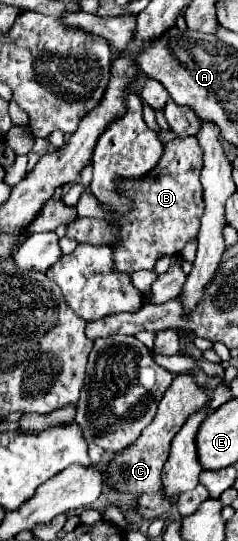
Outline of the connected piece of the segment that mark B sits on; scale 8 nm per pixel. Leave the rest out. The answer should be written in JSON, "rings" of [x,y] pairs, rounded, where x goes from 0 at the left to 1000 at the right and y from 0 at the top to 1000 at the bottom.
{"rings":[[[811,251],[803,255],[735,255],[735,259],[702,262],[668,303],[618,325],[601,325],[601,333],[517,333],[517,329],[500,333],[492,355],[500,355],[500,362],[517,362],[534,370],[559,370],[550,392],[500,396],[500,392],[466,388],[458,377],[416,373],[416,381],[433,384],[450,403],[324,399],[298,414],[282,414],[282,433],[273,436],[324,444],[324,451],[441,451],[441,455],[466,455],[475,458],[483,499],[525,503],[525,506],[559,506],[576,499],[643,499],[651,484],[676,473],[761,470],[769,455],[828,440],[836,418],[845,418],[845,399],[861,392],[853,351],[845,351],[845,336],[836,336],[836,318],[853,311],[845,285],[853,285],[853,277],[836,274],[836,262]]]}

